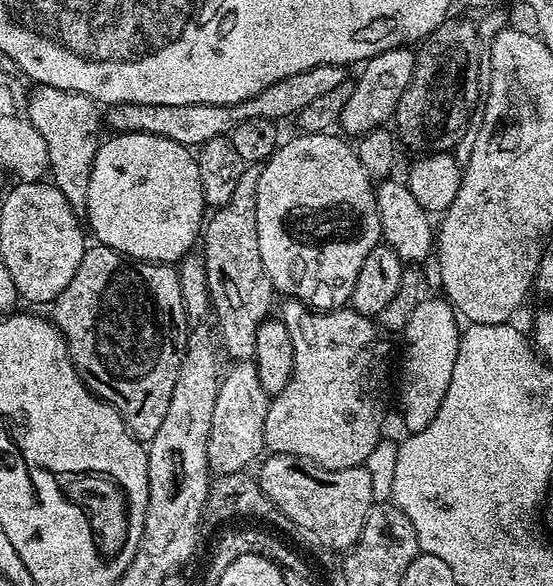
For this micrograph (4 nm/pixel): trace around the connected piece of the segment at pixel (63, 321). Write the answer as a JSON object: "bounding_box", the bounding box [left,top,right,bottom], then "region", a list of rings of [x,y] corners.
{"bounding_box":[52,244,188,443],"region":[[[94,244],[84,252],[84,260],[80,260],[76,276],[72,276],[68,288],[60,292],[52,304],[52,310],[52,321],[66,341],[70,359],[82,377],[82,383],[98,398],[116,408],[130,433],[139,442],[149,443],[168,412],[172,388],[176,388],[180,364],[186,351],[188,319],[184,312],[184,300],[180,296],[177,269],[170,264],[136,262],[124,254],[117,254],[112,248]]]}

